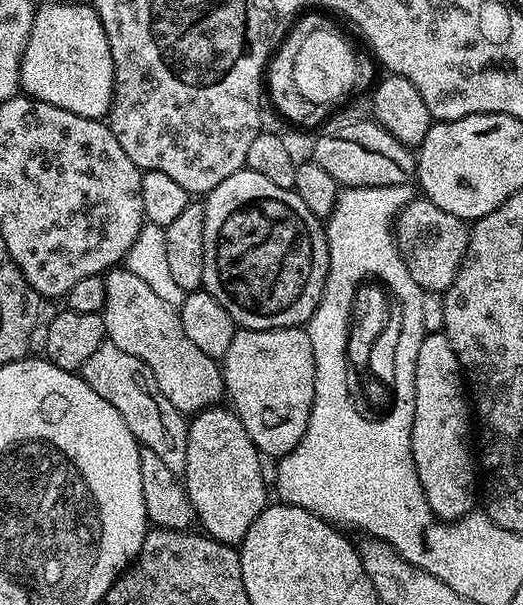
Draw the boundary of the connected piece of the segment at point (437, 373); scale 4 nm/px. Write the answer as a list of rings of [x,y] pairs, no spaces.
[[[444,331],[431,332],[426,335],[425,341],[419,346],[419,358],[415,362],[415,402],[413,403],[413,425],[411,426],[411,454],[415,462],[415,470],[419,474],[419,482],[425,491],[425,497],[429,503],[429,508],[433,515],[439,520],[452,522],[458,520],[460,516],[474,511],[476,502],[479,500],[479,476],[475,471],[475,452],[469,449],[469,424],[471,428],[471,404],[466,396],[467,381],[462,373],[461,364],[457,361],[455,350],[451,350],[451,342],[445,337]]]

